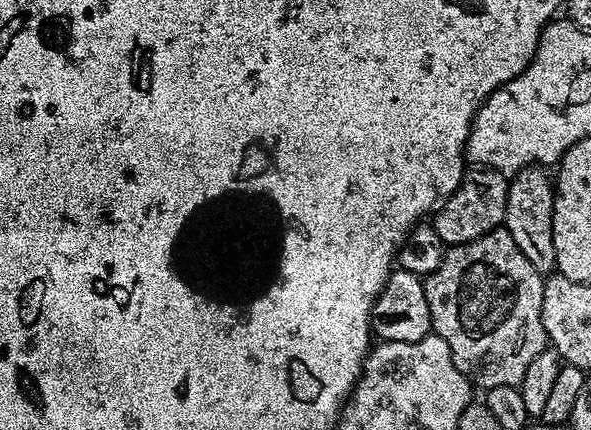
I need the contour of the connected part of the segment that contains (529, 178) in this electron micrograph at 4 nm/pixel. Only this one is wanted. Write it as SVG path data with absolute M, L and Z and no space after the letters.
M530 166L522 168L508 181L508 196L506 204L506 216L503 226L523 251L527 260L535 266L537 272L550 273L555 267L554 246L554 198L555 186L552 179L544 173L542 167Z

